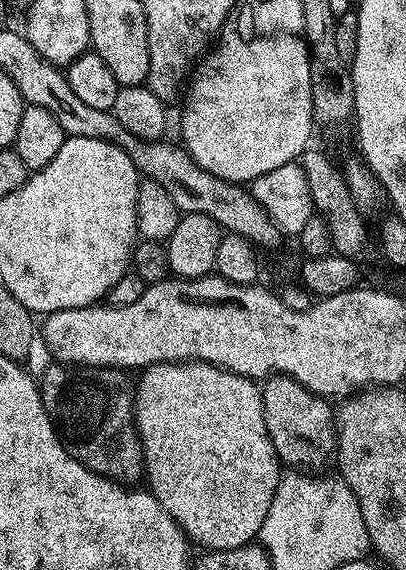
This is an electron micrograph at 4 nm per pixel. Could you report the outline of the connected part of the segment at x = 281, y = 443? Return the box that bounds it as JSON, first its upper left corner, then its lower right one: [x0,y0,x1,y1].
[261,375,337,471]

